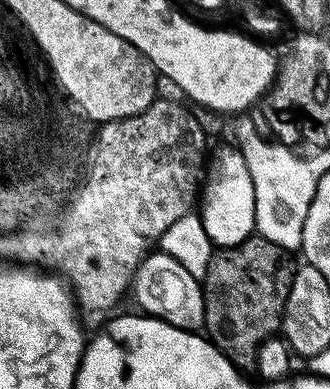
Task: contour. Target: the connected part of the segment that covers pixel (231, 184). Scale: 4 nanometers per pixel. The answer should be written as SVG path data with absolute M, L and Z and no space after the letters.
M235 146L219 149L213 165L211 164L212 160L208 165L207 175L203 180L203 191L199 196L202 228L213 246L217 248L235 246L248 236L254 235L258 222L255 214L255 186L251 184L251 172L247 170L243 154Z

